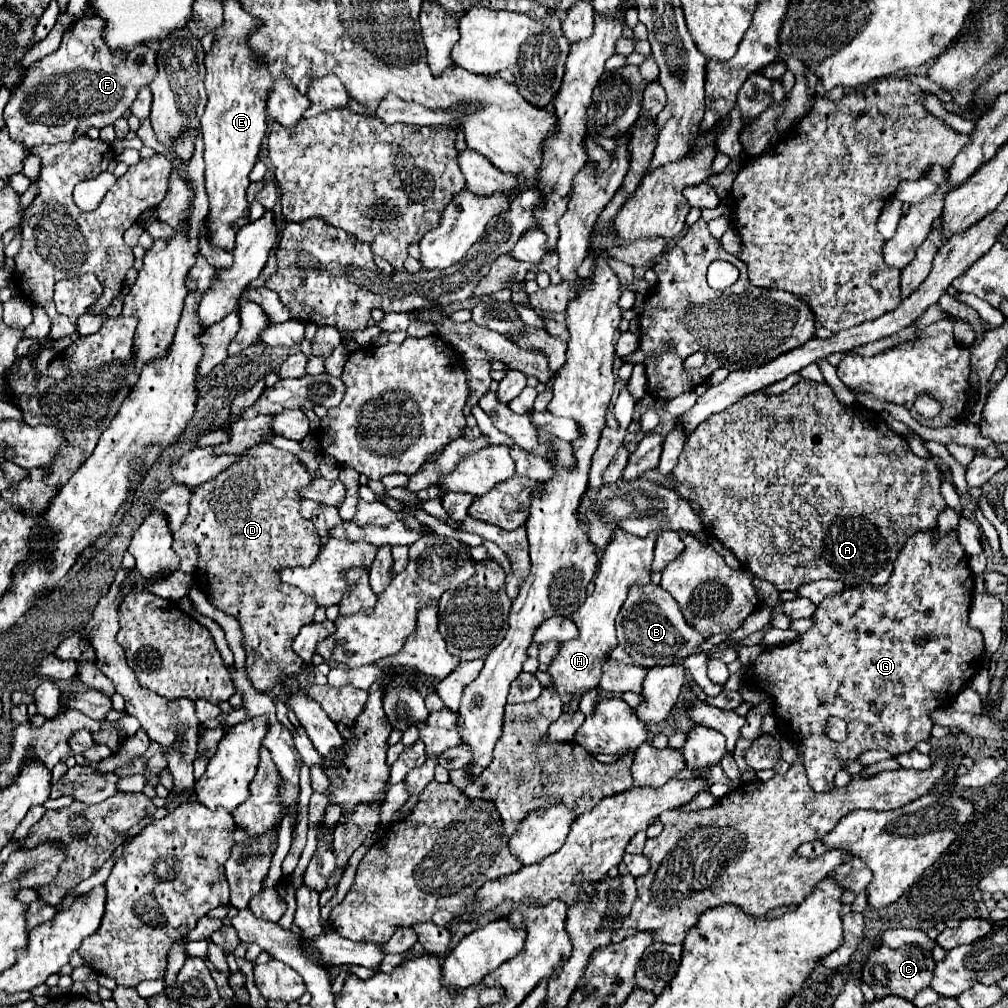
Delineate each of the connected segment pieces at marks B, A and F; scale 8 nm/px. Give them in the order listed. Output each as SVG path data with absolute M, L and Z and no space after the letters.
M653 582L629 588L627 600L617 614L617 640L637 664L647 668L681 662L683 658L693 654L701 642L705 642L705 638L699 636L699 632L695 632L695 628L691 628L683 620L683 614L679 612L675 600Z
M801 380L793 388L789 388L783 394L765 394L765 392L753 392L725 408L723 412L711 414L691 436L687 436L683 452L679 454L679 462L671 472L673 490L691 504L695 512L701 514L703 530L723 542L735 558L741 562L741 566L749 572L753 572L757 578L763 578L771 582L779 592L781 590L795 590L799 584L813 582L813 580L841 580L845 586L861 586L861 584L885 584L893 572L893 564L907 540L909 532L917 530L929 530L937 526L937 514L945 508L945 500L939 492L941 478L939 470L933 460L917 458L907 440L899 434L895 434L887 422L875 414L865 412L863 406L847 406L837 400L831 386L813 382L813 380Z
M99 16L77 20L67 28L59 50L37 60L25 70L21 84L11 92L11 98L5 106L5 122L11 140L21 142L29 150L39 144L73 142L79 136L83 136L85 130L91 126L103 128L119 120L125 114L125 110L133 104L137 92L143 86L151 84L151 80L155 78L155 52L147 46L137 46L129 54L123 50L111 52L101 36L103 26L105 22Z

